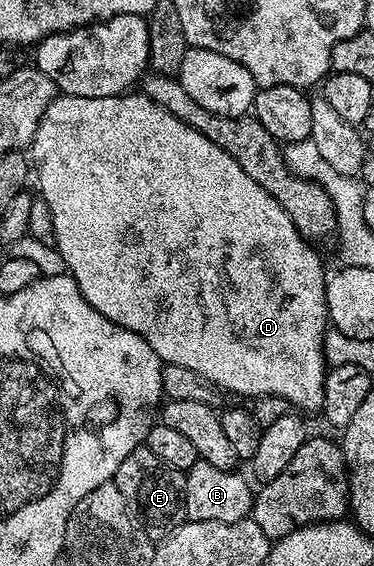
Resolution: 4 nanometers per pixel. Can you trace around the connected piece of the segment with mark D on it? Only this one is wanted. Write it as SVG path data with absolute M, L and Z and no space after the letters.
M127 91L116 97L101 97L100 99L67 97L65 95L55 96L54 102L50 104L48 111L44 111L44 115L36 127L36 135L32 144L29 146L28 153L32 158L33 176L35 178L38 176L38 189L42 192L40 194L40 200L47 204L48 211L51 212L52 230L55 231L54 247L63 256L63 261L66 264L65 272L73 277L75 283L80 287L84 299L88 299L88 303L92 307L96 307L96 311L100 311L100 315L104 315L104 319L108 319L112 323L116 323L120 327L124 327L128 331L140 335L146 340L148 347L152 347L152 351L156 351L158 358L165 364L188 367L188 371L196 371L196 375L208 379L212 384L217 385L219 390L226 392L227 389L230 393L239 393L240 396L248 397L248 399L255 399L262 396L280 396L295 410L321 410L322 404L324 403L324 383L326 382L328 372L326 356L322 350L324 335L328 328L328 314L326 312L326 279L328 269L322 266L322 257L314 250L317 248L311 242L307 241L302 236L302 232L292 223L288 211L284 211L284 207L280 207L278 200L272 195L268 195L268 191L264 191L264 187L260 187L260 183L256 183L256 179L252 179L252 175L248 175L244 171L244 167L240 167L240 163L236 163L236 159L232 159L232 155L228 155L228 151L216 147L216 143L212 143L212 139L200 135L200 131L196 131L188 123L176 119L176 115L172 115L172 111L160 107L160 103L156 103L151 97L145 96L138 91Z

